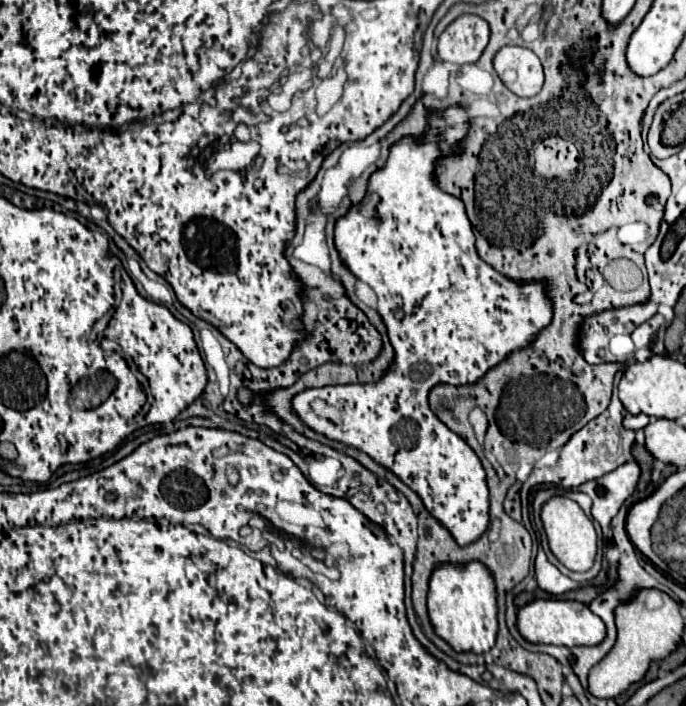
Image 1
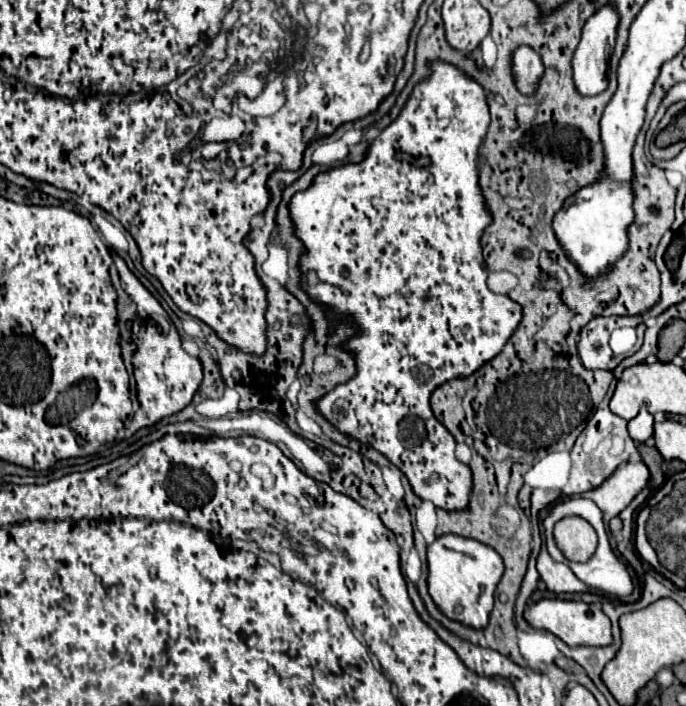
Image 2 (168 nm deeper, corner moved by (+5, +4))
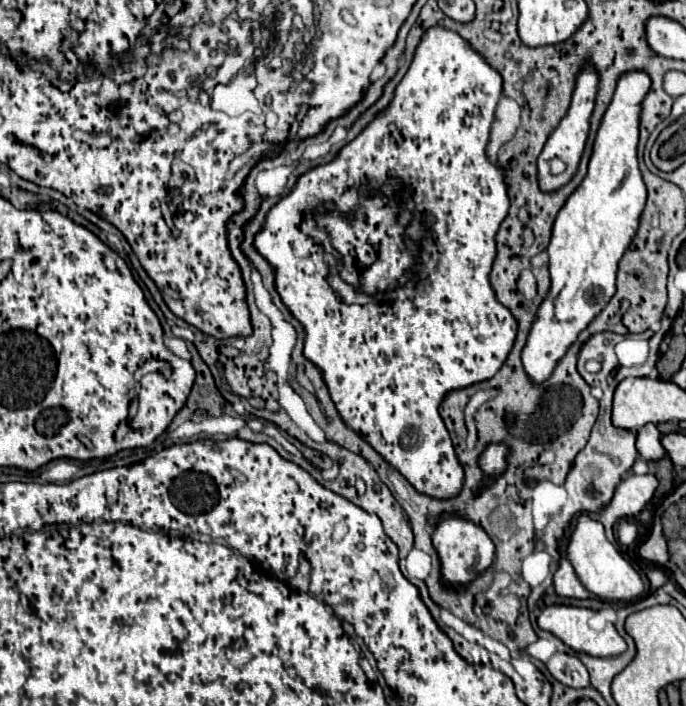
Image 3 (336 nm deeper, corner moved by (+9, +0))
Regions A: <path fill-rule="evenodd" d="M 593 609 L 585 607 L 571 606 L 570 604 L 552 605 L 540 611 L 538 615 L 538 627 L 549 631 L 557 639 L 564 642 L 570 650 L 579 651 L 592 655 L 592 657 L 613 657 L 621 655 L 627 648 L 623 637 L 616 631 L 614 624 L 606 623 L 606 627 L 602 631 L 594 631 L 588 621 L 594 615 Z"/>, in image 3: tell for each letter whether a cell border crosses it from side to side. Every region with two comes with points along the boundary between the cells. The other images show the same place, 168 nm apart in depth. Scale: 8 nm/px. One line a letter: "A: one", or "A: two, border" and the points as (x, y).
A: one

